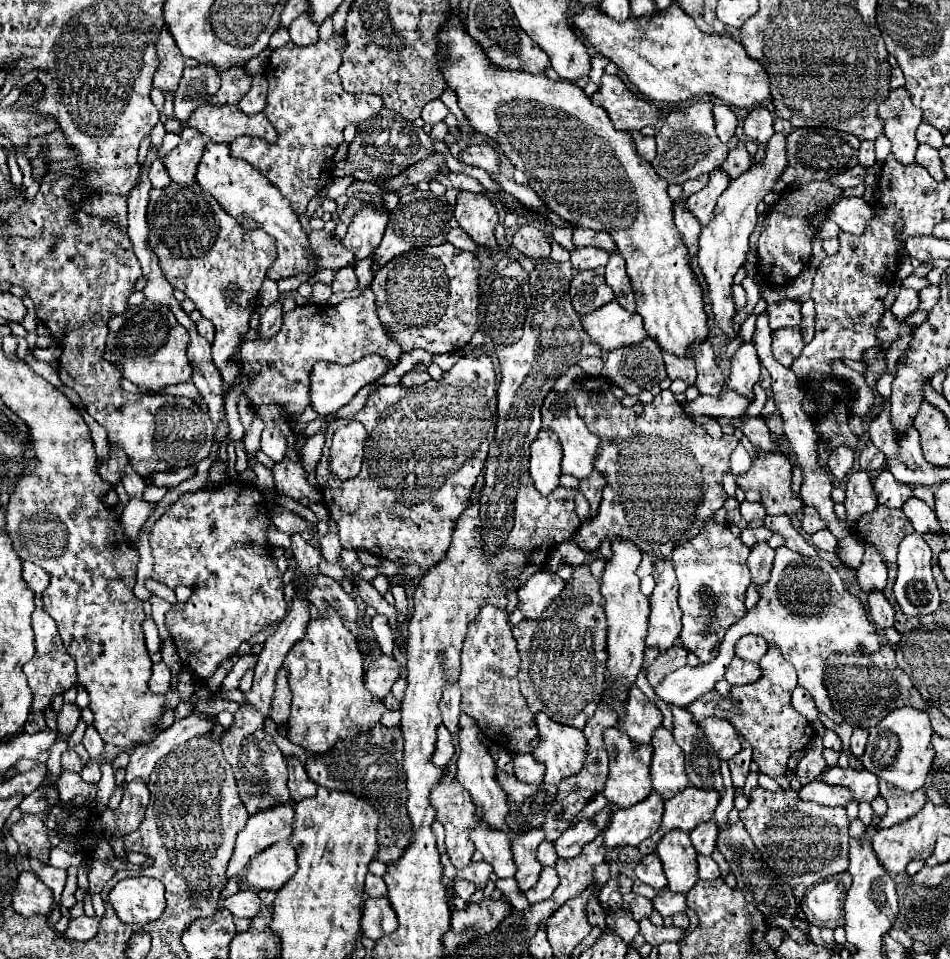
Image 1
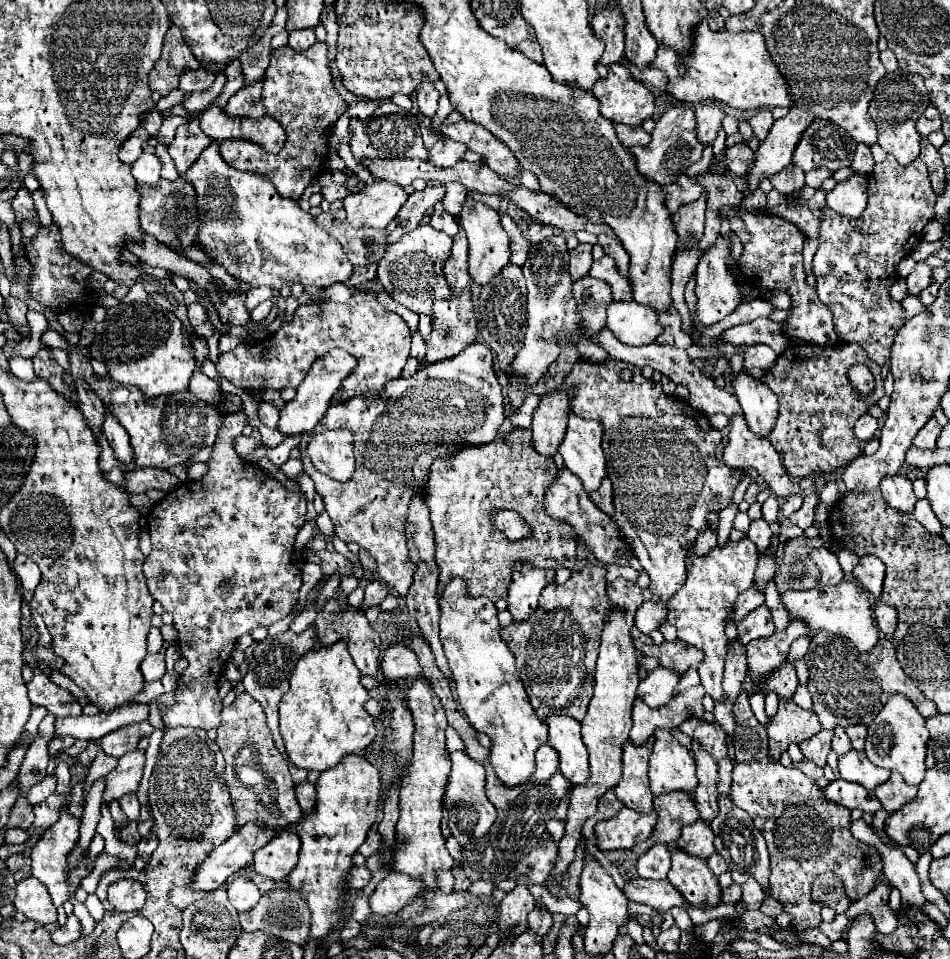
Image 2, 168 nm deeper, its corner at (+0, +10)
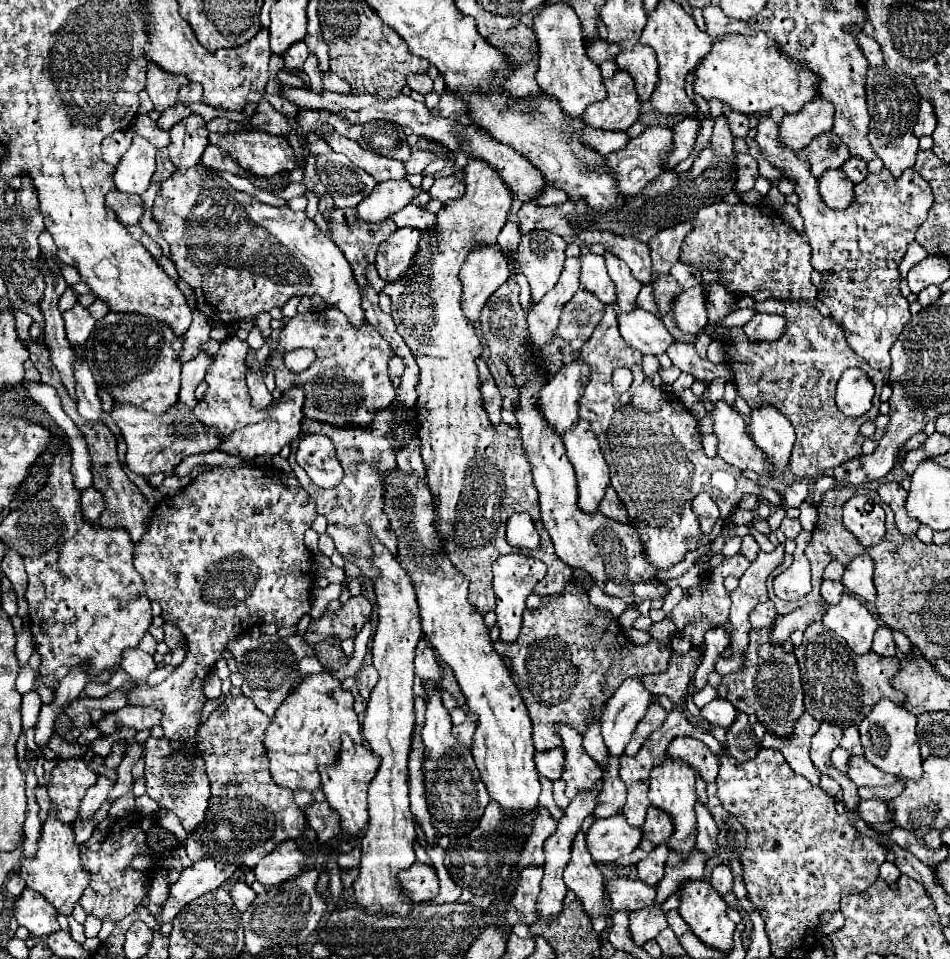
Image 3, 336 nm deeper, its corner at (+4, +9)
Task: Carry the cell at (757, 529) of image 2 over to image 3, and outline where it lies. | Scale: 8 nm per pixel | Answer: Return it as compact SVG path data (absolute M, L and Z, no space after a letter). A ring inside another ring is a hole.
M746 534L744 538L742 538L742 546L740 546L740 550L738 550L738 554L742 554L746 560L750 560L750 562L754 562L754 558L756 558L756 554L758 554L758 550L760 550L760 546L756 544L756 540L750 536L750 534Z

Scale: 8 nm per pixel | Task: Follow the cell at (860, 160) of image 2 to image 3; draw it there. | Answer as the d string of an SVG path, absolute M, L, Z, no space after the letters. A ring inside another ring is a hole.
M856 158L846 160L844 166L842 166L842 170L844 170L844 174L846 174L854 184L860 184L860 182L866 178L866 174L868 174L864 160L856 160Z

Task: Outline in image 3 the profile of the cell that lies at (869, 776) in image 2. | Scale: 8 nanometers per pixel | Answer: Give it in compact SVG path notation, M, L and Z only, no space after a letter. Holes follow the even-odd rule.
M852 756L848 776L856 786L884 786L884 784L896 782L896 776L888 776L880 772L876 766L868 764L864 756Z

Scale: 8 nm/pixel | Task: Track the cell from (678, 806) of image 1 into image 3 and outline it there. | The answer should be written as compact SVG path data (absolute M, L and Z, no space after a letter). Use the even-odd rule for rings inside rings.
M650 806L648 812L646 812L646 822L642 826L642 842L640 842L640 846L636 848L634 854L630 854L628 858L618 860L618 862L634 864L644 854L648 854L652 848L656 848L658 844L664 844L668 840L668 836L672 834L672 828L674 828L674 824L668 818L668 814Z

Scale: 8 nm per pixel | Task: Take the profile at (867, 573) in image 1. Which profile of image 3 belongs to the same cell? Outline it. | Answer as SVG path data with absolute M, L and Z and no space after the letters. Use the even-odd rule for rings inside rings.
M868 554L856 556L844 570L844 580L842 584L850 594L856 594L868 602L876 600L876 590L874 590L874 562Z

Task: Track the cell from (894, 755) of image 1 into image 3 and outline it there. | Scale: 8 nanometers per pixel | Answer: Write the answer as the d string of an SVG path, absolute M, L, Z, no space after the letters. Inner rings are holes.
M880 700L874 704L872 712L860 722L860 736L864 758L872 762L886 774L892 774L900 780L920 780L922 776L922 758L920 758L920 744L916 736L916 716L904 712L898 704L890 700Z

